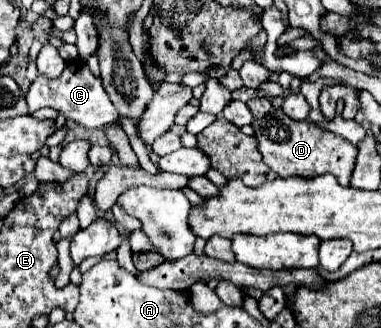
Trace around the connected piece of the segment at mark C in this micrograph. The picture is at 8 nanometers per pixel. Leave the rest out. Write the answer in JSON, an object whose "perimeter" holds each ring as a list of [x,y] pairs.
{"perimeter":[[[83,60],[67,62],[63,74],[57,78],[45,78],[43,74],[37,76],[31,82],[31,88],[27,92],[27,104],[29,104],[31,112],[45,108],[45,106],[55,108],[57,112],[65,114],[69,120],[73,120],[85,128],[103,128],[103,126],[109,126],[119,120],[117,108],[113,106],[113,102],[109,102],[109,94],[105,94],[101,76],[95,76]]]}

